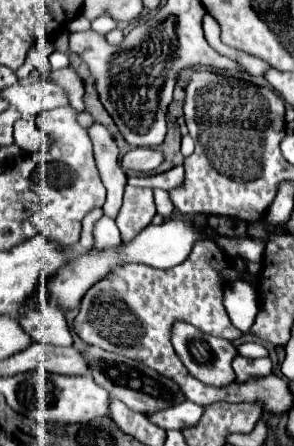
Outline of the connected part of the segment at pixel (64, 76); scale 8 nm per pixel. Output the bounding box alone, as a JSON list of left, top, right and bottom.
[48,69,84,111]

